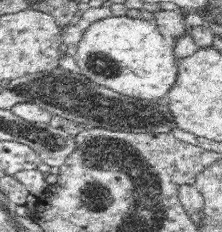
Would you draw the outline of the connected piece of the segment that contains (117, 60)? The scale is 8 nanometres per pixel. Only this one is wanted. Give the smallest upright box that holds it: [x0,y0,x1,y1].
[76,16,178,99]

